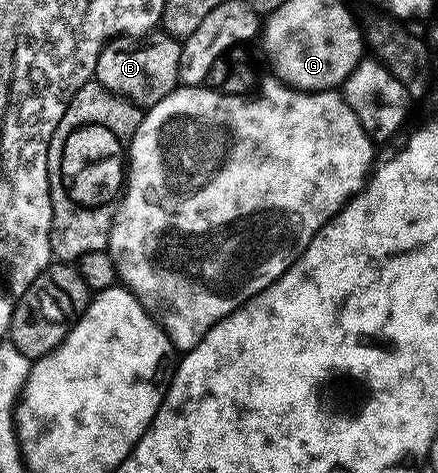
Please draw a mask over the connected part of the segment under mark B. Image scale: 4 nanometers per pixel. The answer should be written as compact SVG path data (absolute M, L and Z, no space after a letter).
M153 32L136 40L114 40L99 56L95 80L134 106L154 106L177 89L181 81L181 48L178 39L164 32Z

